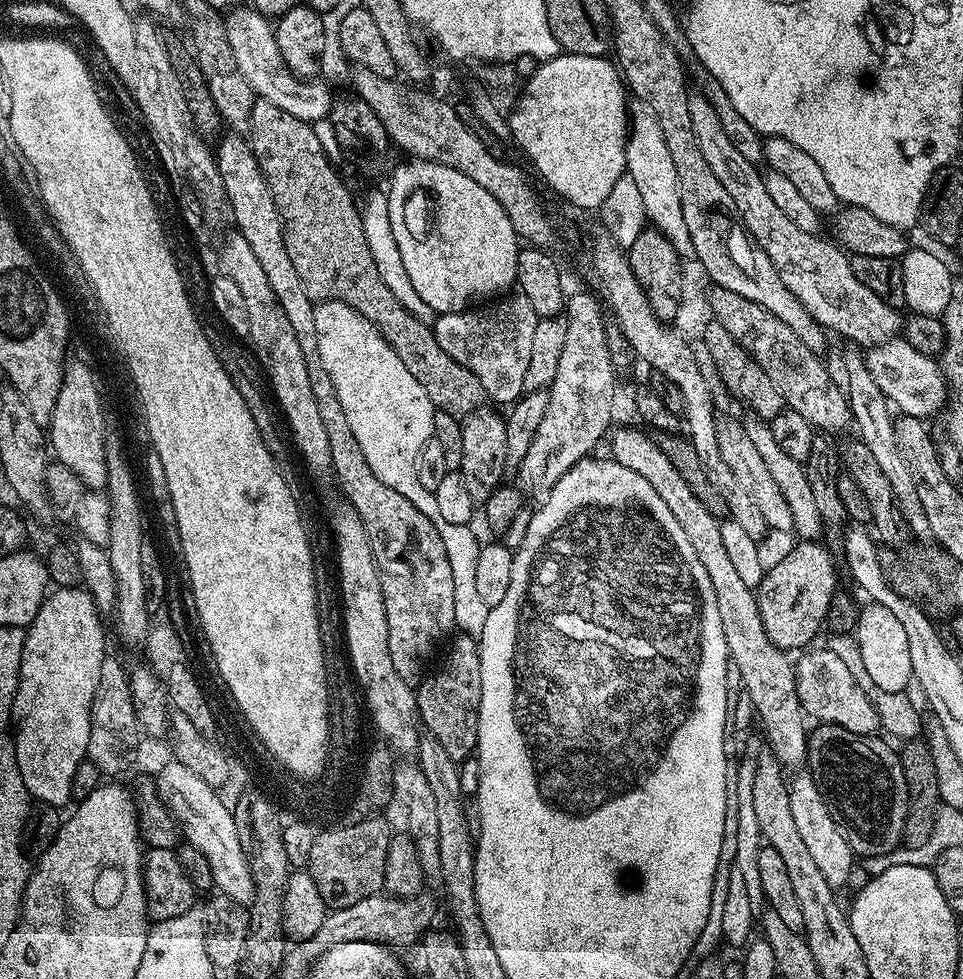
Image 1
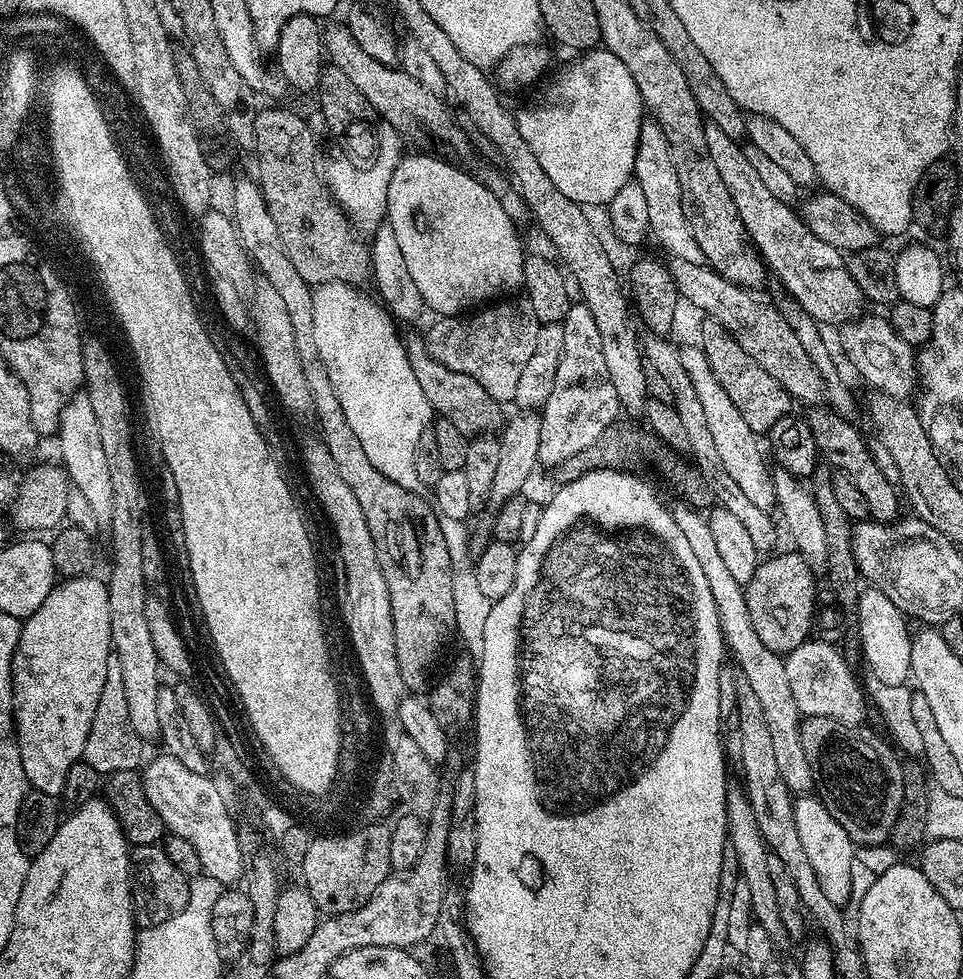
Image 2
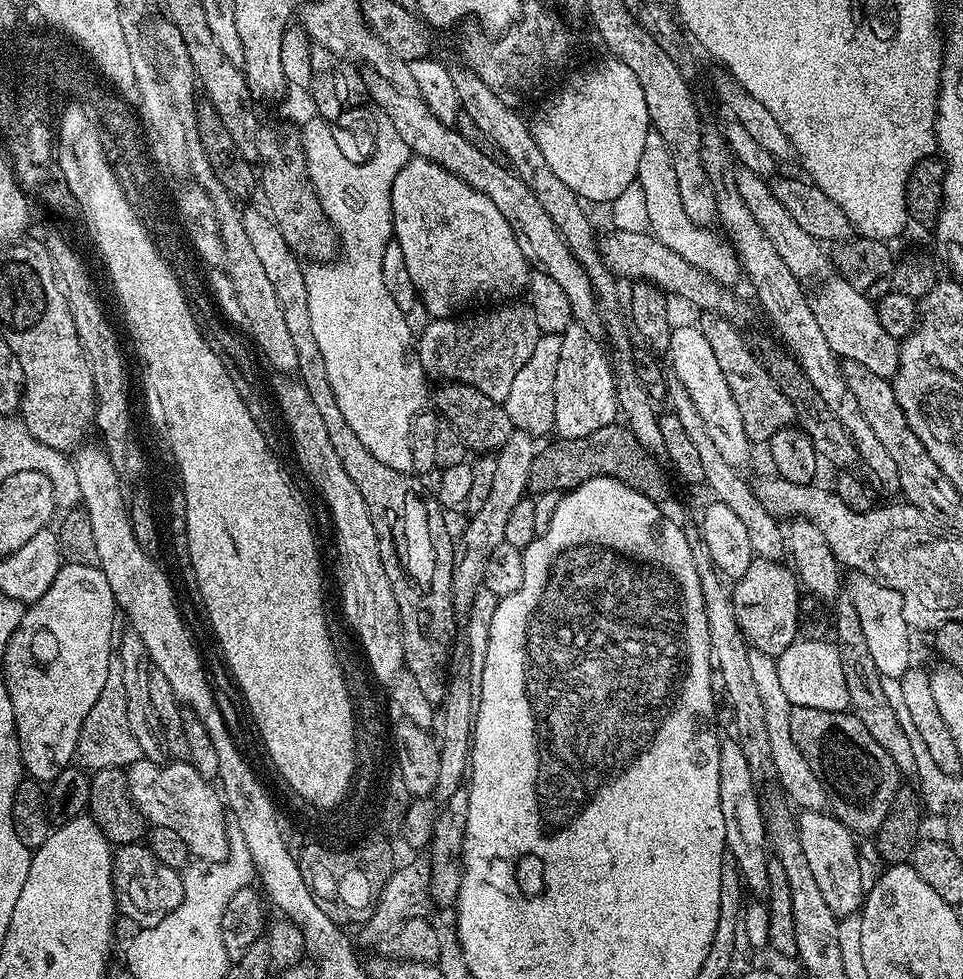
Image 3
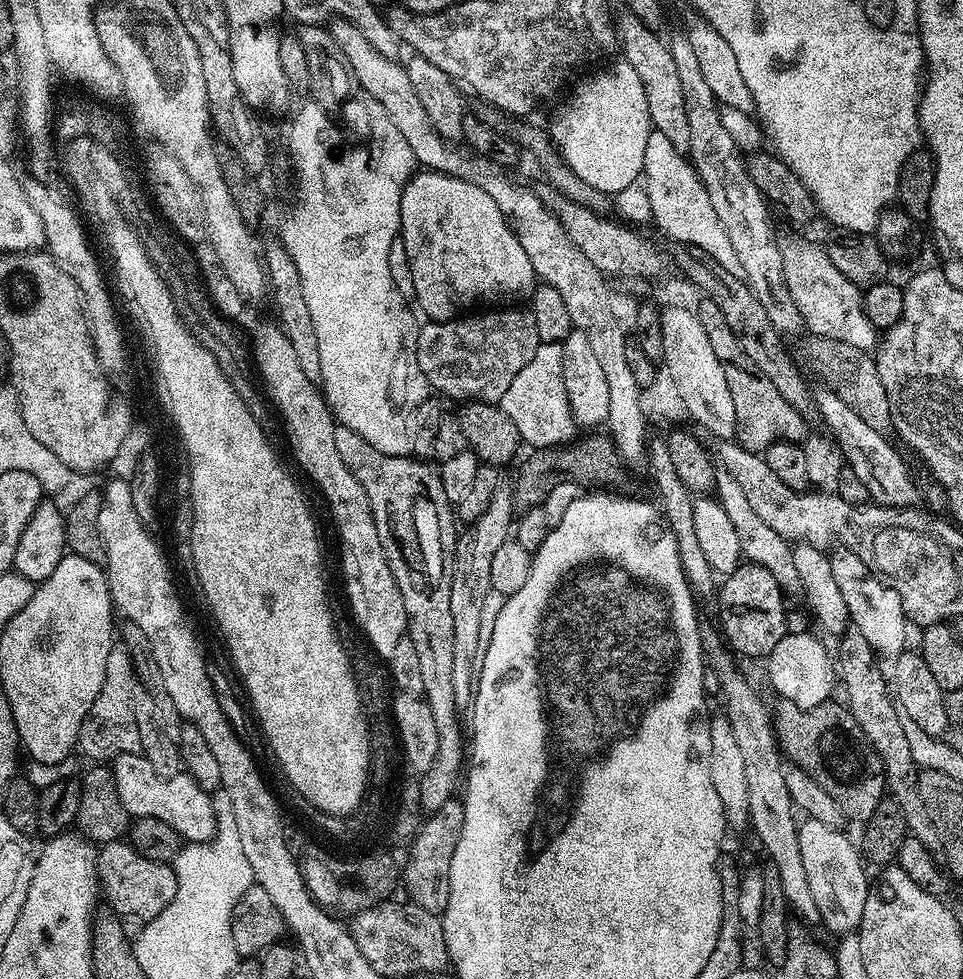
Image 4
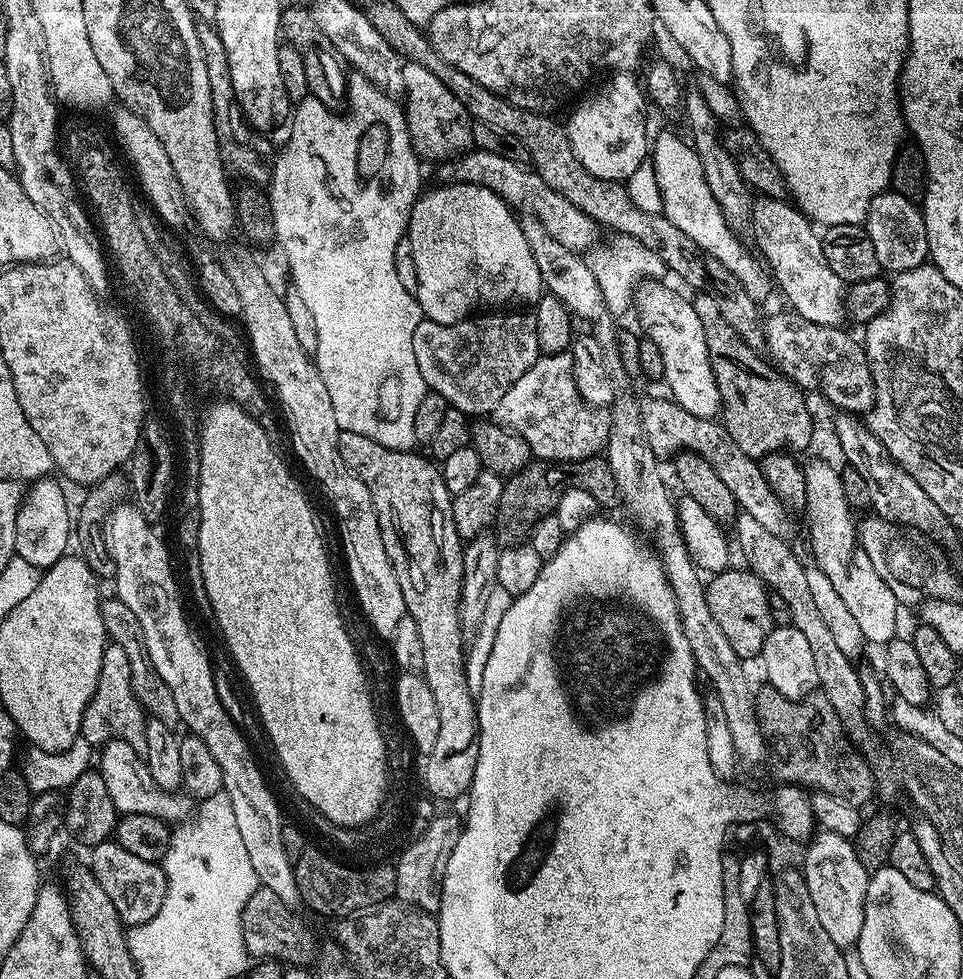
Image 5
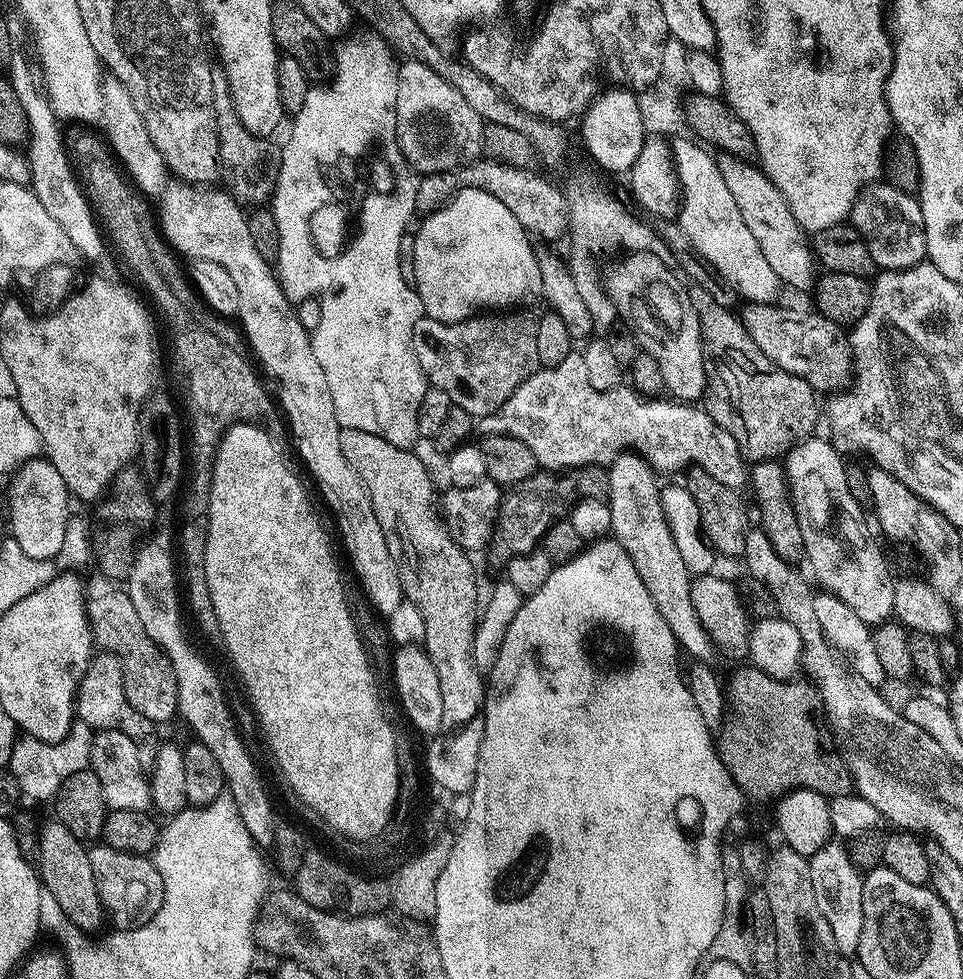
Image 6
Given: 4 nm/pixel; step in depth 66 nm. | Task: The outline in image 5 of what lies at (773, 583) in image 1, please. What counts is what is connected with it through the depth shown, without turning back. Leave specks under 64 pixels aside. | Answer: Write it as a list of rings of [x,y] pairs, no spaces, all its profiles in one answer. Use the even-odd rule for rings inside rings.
[[[729,567],[728,571],[715,573],[707,581],[704,593],[706,606],[710,606],[710,614],[714,614],[714,622],[718,622],[730,646],[734,646],[734,654],[745,662],[755,661],[774,627],[768,601],[770,593],[764,583],[743,567]]]

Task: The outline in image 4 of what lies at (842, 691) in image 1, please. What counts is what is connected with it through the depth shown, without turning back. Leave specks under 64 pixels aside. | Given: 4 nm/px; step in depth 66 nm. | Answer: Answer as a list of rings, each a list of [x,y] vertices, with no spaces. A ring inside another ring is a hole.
[[[788,633],[766,657],[768,680],[777,692],[775,695],[781,700],[789,700],[794,702],[794,706],[803,708],[829,703],[833,699],[832,687],[837,687],[838,684],[833,657],[830,652],[828,656],[823,642],[815,640],[813,636],[809,633]]]

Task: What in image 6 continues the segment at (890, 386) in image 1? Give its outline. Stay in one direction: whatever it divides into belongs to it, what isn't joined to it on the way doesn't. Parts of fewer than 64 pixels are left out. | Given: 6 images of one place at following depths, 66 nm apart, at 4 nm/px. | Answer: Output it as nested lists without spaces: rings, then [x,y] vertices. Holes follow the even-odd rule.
[[[717,155],[716,165],[730,190],[730,195],[734,198],[734,206],[738,206],[742,214],[742,222],[746,222],[750,234],[754,234],[762,255],[766,257],[766,262],[770,262],[770,270],[778,274],[781,285],[808,288],[812,284],[813,287],[818,276],[818,264],[813,257],[809,237],[798,218],[794,218],[778,186],[774,186],[774,182],[770,182],[763,171],[755,167],[752,169],[751,163],[740,160],[737,156]]]

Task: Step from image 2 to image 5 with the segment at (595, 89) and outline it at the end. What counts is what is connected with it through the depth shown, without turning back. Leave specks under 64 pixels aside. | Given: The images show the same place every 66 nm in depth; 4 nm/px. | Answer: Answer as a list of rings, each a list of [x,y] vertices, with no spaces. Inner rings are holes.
[[[618,72],[608,80],[593,96],[588,96],[566,120],[566,131],[570,146],[582,162],[582,166],[599,180],[627,182],[646,163],[650,152],[650,132],[644,121],[646,92],[639,79],[632,72]]]

